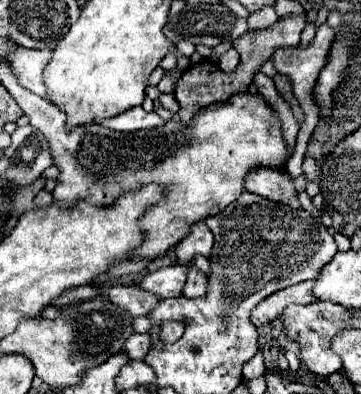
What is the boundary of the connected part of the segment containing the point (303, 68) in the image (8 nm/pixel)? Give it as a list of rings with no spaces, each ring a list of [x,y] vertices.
[[[321,24],[319,30],[317,30],[317,34],[315,34],[315,38],[313,38],[313,42],[311,42],[309,46],[305,46],[305,48],[303,48],[303,46],[277,48],[277,52],[273,52],[273,56],[271,56],[271,62],[275,64],[275,70],[277,70],[279,74],[285,74],[285,76],[291,78],[291,82],[293,82],[293,92],[299,94],[297,100],[299,100],[303,112],[305,112],[305,122],[303,122],[303,126],[301,126],[301,130],[299,130],[294,152],[285,167],[291,177],[299,177],[303,174],[302,165],[307,150],[307,142],[309,142],[309,138],[311,138],[311,134],[313,134],[313,130],[315,130],[315,126],[317,126],[317,120],[319,120],[319,118],[317,118],[319,114],[317,114],[315,102],[309,98],[309,92],[311,92],[311,88],[313,88],[313,84],[315,84],[315,80],[317,80],[317,76],[319,76],[319,72],[321,72],[321,68],[323,68],[323,64],[325,64],[325,58],[327,58],[325,54],[329,52],[329,46],[331,46],[331,42],[333,42],[333,36],[335,36],[335,30],[333,30],[329,24]]]

